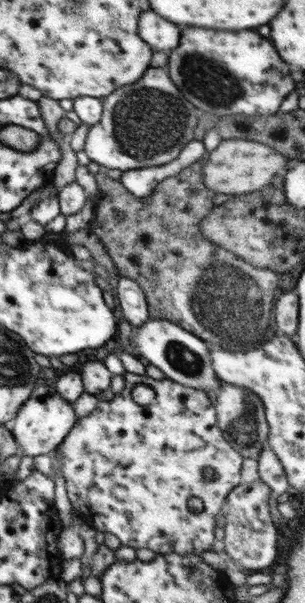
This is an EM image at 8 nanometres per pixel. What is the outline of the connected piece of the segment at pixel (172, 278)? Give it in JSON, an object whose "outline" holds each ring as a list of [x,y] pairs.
{"outline":[[[204,155],[198,162],[192,164],[189,170],[179,172],[176,176],[171,176],[158,183],[150,196],[141,199],[134,196],[122,182],[110,178],[107,175],[106,169],[98,171],[95,175],[98,189],[94,201],[95,216],[88,228],[104,244],[105,249],[119,270],[119,276],[135,280],[144,289],[145,295],[147,296],[150,318],[154,318],[154,320],[169,320],[174,324],[180,325],[182,328],[187,329],[188,332],[194,334],[194,336],[199,336],[211,348],[236,348],[236,340],[240,340],[240,344],[256,344],[256,340],[260,340],[260,336],[264,336],[264,332],[268,332],[268,324],[271,328],[277,329],[275,304],[278,299],[276,292],[280,292],[280,276],[278,276],[277,272],[269,268],[254,267],[244,259],[237,257],[234,253],[230,253],[226,249],[220,248],[220,246],[216,246],[212,242],[208,242],[206,237],[201,233],[201,221],[215,207],[214,197],[216,193],[210,190],[203,181],[203,166],[208,159],[209,155]]]}

